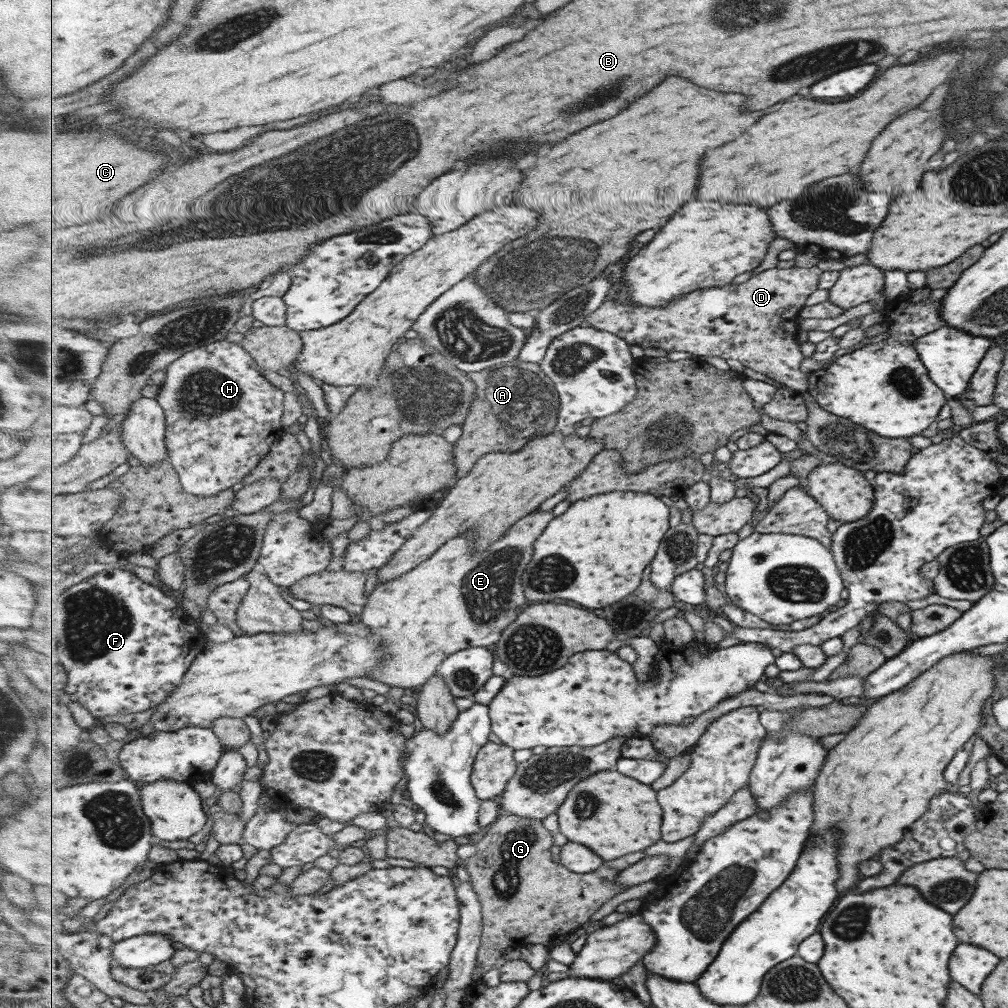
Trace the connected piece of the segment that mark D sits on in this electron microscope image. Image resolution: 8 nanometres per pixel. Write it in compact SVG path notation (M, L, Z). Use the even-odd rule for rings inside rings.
M815 266L774 267L761 271L740 284L731 283L719 288L697 289L679 300L673 300L667 306L639 306L637 302L631 302L631 306L626 306L625 302L611 298L605 300L595 313L591 313L587 322L591 327L597 327L597 330L611 331L627 343L638 345L642 349L663 349L667 353L677 351L691 353L693 356L720 357L725 362L730 359L737 360L752 371L760 372L794 392L808 391L808 374L801 372L801 364L805 358L797 344L796 333L800 330L797 322L801 310L806 307L809 294L819 288L821 273L822 271Z

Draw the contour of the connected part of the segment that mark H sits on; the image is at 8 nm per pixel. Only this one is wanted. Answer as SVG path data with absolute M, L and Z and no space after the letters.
M223 340L191 350L173 362L166 372L156 400L167 415L167 449L169 460L180 474L184 489L197 496L212 497L239 484L260 466L271 452L273 444L284 433L283 390L273 386L263 374L258 363L240 343Z

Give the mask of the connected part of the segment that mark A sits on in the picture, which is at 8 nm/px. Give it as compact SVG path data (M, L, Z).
M519 358L509 366L469 373L469 377L476 382L477 398L462 426L462 435L455 442L457 474L454 481L471 473L486 454L519 452L535 438L559 431L559 392L540 364L522 362Z

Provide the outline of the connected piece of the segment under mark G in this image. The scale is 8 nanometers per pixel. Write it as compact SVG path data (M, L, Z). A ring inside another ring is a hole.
M502 814L497 822L489 825L487 833L476 844L475 854L466 860L465 870L481 902L483 936L477 958L477 966L481 968L481 972L495 968L499 958L505 958L505 953L515 948L523 951L523 948L533 944L558 946L566 942L579 927L593 928L591 916L605 902L627 890L627 885L617 883L623 872L617 868L603 866L590 874L576 874L561 862L557 864L551 854L551 848L555 846L553 833L545 828L541 820Z

